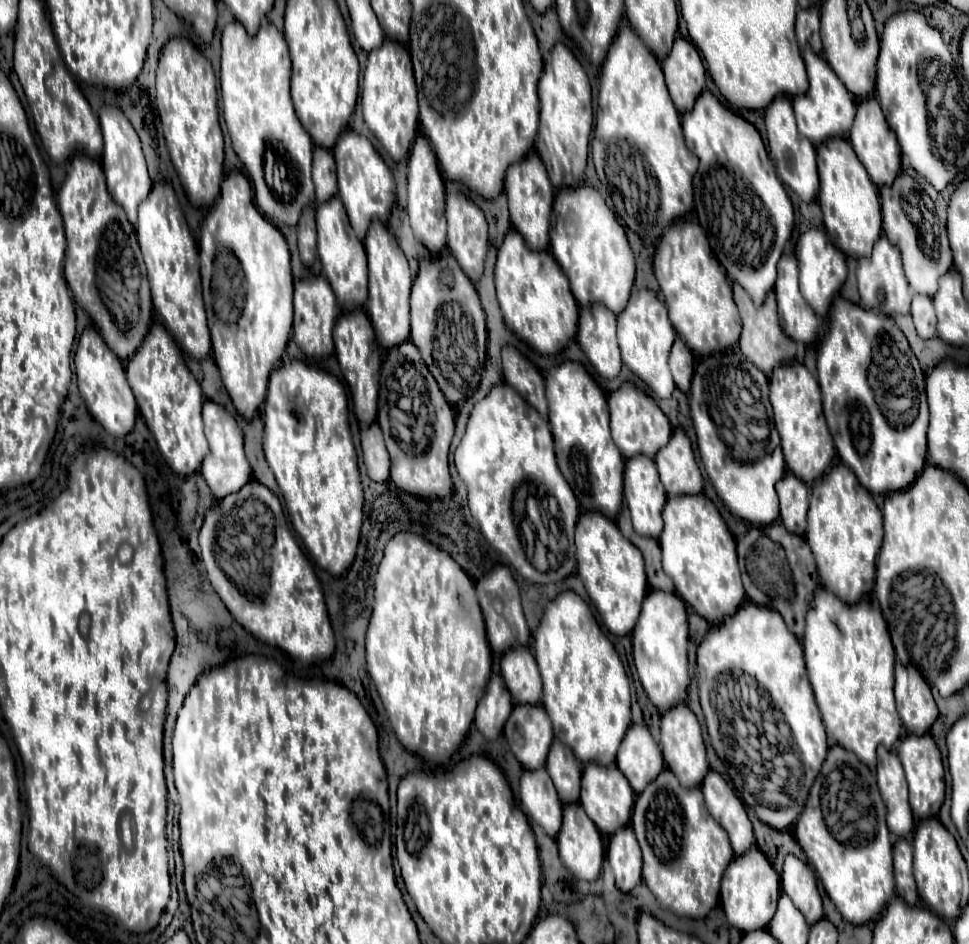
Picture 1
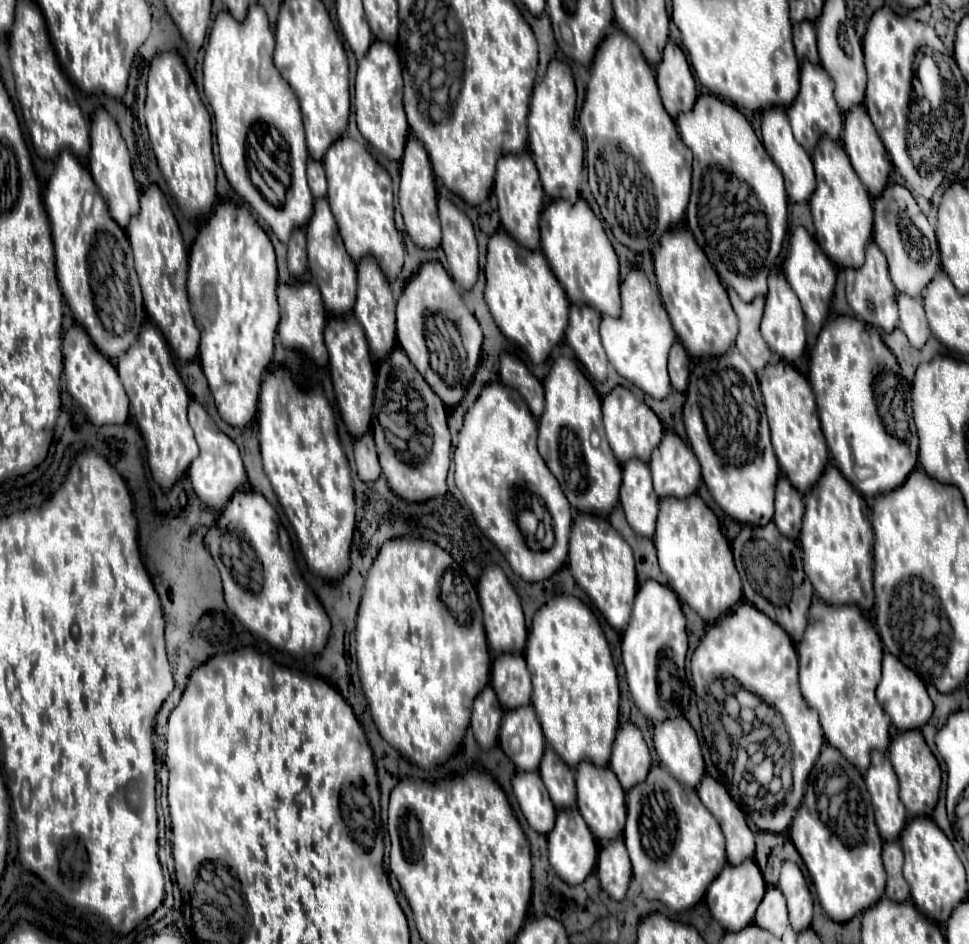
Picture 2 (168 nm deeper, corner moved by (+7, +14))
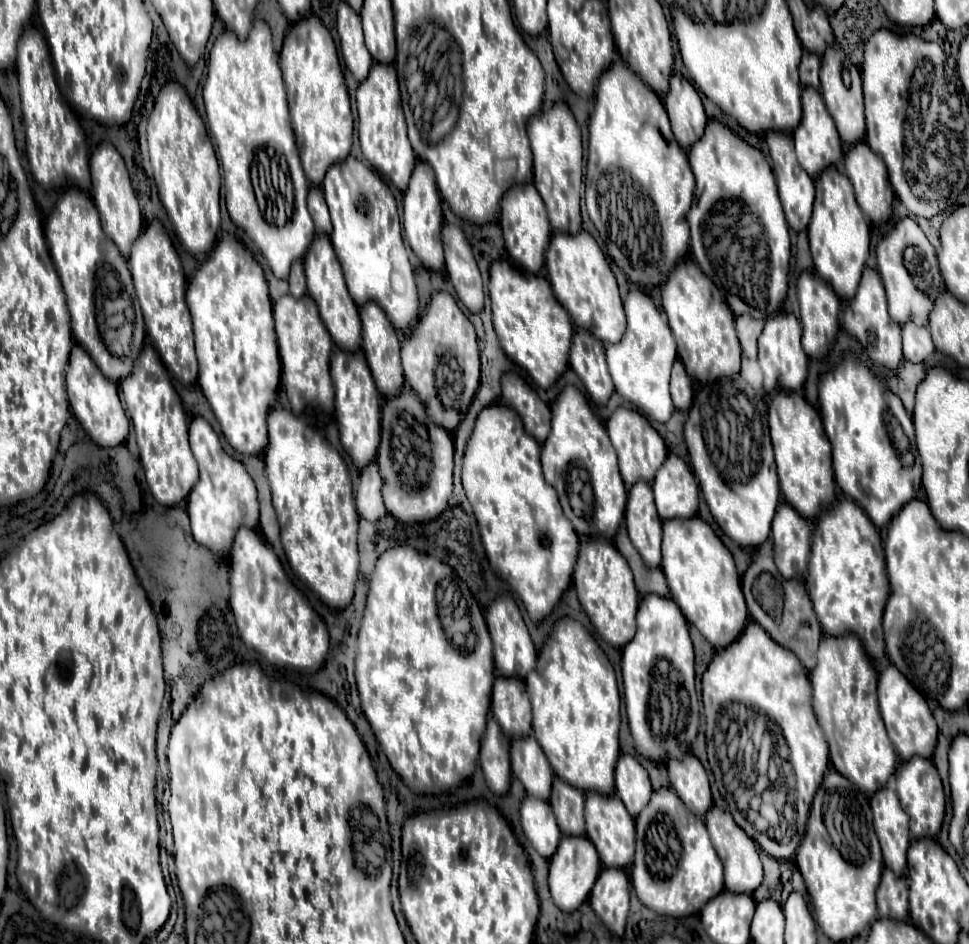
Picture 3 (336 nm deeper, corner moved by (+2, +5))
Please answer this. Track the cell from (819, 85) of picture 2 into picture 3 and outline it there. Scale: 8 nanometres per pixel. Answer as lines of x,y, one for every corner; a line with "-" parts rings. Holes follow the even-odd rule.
803,88
803,120
793,132
793,142
795,142
799,166
815,180
825,168
837,164
843,156
843,144
839,142
839,134
835,134
835,122
831,122
831,116
827,114
827,108
823,106
823,98
817,90

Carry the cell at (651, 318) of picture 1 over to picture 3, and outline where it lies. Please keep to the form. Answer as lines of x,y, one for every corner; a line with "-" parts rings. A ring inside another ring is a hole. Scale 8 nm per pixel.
637,288
625,298
625,314
627,314
627,330
615,346
605,346
609,374
615,384
615,392
631,402
639,412
647,414
651,420
667,422
675,412
669,394
669,372
673,362
677,360
675,338
665,322
665,316
653,300

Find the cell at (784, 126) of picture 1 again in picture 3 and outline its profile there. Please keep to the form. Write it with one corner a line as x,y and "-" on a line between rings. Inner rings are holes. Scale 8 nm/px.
769,132
767,134
767,146
773,162
773,174
779,186
779,198
783,204
783,212
787,218
787,224
795,230
801,232
807,228
807,222
811,218
813,210
813,200
815,200
815,184
809,174
803,174
803,168
797,164
795,158
795,148
791,146
791,136
789,134
779,134
779,132

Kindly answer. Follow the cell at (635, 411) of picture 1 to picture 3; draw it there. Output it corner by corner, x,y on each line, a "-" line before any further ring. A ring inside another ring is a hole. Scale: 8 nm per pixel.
621,406
607,420
607,432
609,432
609,438
611,438
613,446
615,446
615,450
617,450
617,456
619,456
619,472
621,472
621,478
623,478
625,486
631,488
639,480
653,482
657,468
661,468
661,464
667,458
665,442
657,434
657,430
639,412

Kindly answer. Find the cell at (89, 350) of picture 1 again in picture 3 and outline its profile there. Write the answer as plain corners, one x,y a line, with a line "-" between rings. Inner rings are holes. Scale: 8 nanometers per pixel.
75,344
71,350
69,358
69,368
67,368
67,396
69,396
69,406
83,430
89,434
89,438
101,446
101,448
113,448
125,442
129,434
129,420
123,412
119,394
117,394
117,384
107,382
103,374
99,374
99,368
87,358
87,352

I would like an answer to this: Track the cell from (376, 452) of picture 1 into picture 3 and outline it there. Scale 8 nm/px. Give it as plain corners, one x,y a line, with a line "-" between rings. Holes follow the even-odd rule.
371,462
371,466
365,466
361,470
361,478
357,484
357,494
355,494
355,504
357,504
359,516
369,522
377,522
387,516
387,510
381,500
379,468
375,462

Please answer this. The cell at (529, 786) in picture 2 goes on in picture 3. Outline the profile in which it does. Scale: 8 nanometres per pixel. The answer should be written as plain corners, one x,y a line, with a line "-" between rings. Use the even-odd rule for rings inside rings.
527,796
521,804
521,824
531,846
543,858
551,858
559,846
561,832
549,802
539,802
539,798

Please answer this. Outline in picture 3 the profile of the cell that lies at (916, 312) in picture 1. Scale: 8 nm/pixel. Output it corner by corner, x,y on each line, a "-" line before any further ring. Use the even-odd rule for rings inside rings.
903,326
903,358
909,362
925,362
935,352
931,334
925,326

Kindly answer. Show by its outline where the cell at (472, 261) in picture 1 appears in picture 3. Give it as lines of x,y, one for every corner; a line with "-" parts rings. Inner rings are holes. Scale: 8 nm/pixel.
443,226
443,246
445,246
445,270
449,282
453,284
463,306
471,314
479,314
485,302
483,282
463,230
457,226

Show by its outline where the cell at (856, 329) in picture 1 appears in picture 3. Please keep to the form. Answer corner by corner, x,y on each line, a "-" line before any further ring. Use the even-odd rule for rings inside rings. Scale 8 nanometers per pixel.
847,356
835,366
831,372
821,376
819,380
819,402
821,402
821,418
825,426
825,434
831,442
831,456
833,456
833,470
835,480
841,492
857,502
857,506
863,508
863,512
869,516
869,520
875,524
875,528
883,528
909,500
917,496
917,490
921,486
922,464
917,462
911,468
905,468
891,446
887,428
883,426
883,414
887,410
887,402
883,400
883,394
887,396
887,388
881,384
881,380
865,366
861,366
855,358

